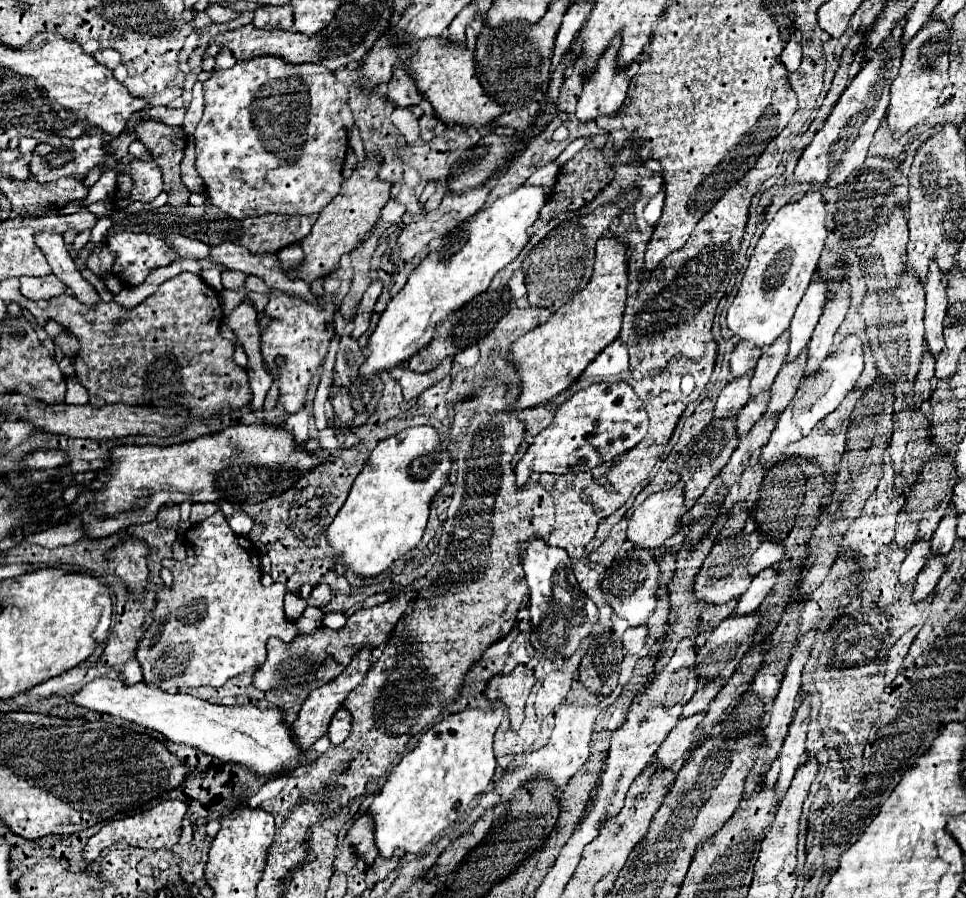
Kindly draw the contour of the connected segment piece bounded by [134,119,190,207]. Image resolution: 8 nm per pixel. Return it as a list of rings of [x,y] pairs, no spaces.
[[[142,121],[136,125],[134,135],[146,145],[154,161],[160,165],[164,177],[164,191],[168,193],[168,205],[188,205],[190,191],[180,179],[180,161],[186,149],[186,133],[182,127],[170,127],[160,121]]]

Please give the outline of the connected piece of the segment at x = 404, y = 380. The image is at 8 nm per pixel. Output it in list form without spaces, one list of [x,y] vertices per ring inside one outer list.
[[[446,357],[436,369],[432,369],[428,373],[414,373],[414,371],[406,369],[404,375],[400,377],[404,399],[412,401],[412,399],[420,397],[428,387],[432,387],[434,383],[444,379],[450,373],[450,367],[452,367],[452,357]]]

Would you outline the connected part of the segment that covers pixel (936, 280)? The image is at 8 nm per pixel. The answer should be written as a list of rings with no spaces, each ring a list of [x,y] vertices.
[[[936,263],[930,265],[924,289],[926,289],[926,315],[924,315],[924,325],[926,325],[926,345],[928,351],[938,357],[944,351],[944,321],[946,321],[946,311],[948,311],[948,299],[946,299],[946,287],[942,283],[942,273],[936,267]]]

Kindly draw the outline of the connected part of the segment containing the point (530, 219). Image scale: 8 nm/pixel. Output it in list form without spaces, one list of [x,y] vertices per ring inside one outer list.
[[[522,185],[514,193],[500,197],[488,209],[476,213],[474,217],[460,223],[454,231],[446,235],[436,251],[430,251],[422,263],[408,277],[404,289],[388,303],[382,313],[370,341],[366,345],[368,357],[360,367],[360,383],[350,385],[350,393],[362,405],[368,405],[374,395],[374,381],[382,371],[400,367],[408,357],[424,349],[432,337],[434,329],[444,317],[462,309],[468,301],[484,293],[492,277],[504,269],[528,243],[528,227],[538,219],[546,195],[542,187]]]

